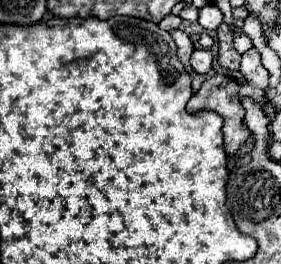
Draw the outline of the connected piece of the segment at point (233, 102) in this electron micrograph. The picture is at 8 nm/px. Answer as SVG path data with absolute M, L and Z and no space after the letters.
M215 73L201 85L197 93L193 93L187 103L189 113L211 109L223 117L223 139L225 151L229 155L235 155L249 137L249 131L243 123L243 105L239 101L239 91L241 83L237 79Z

